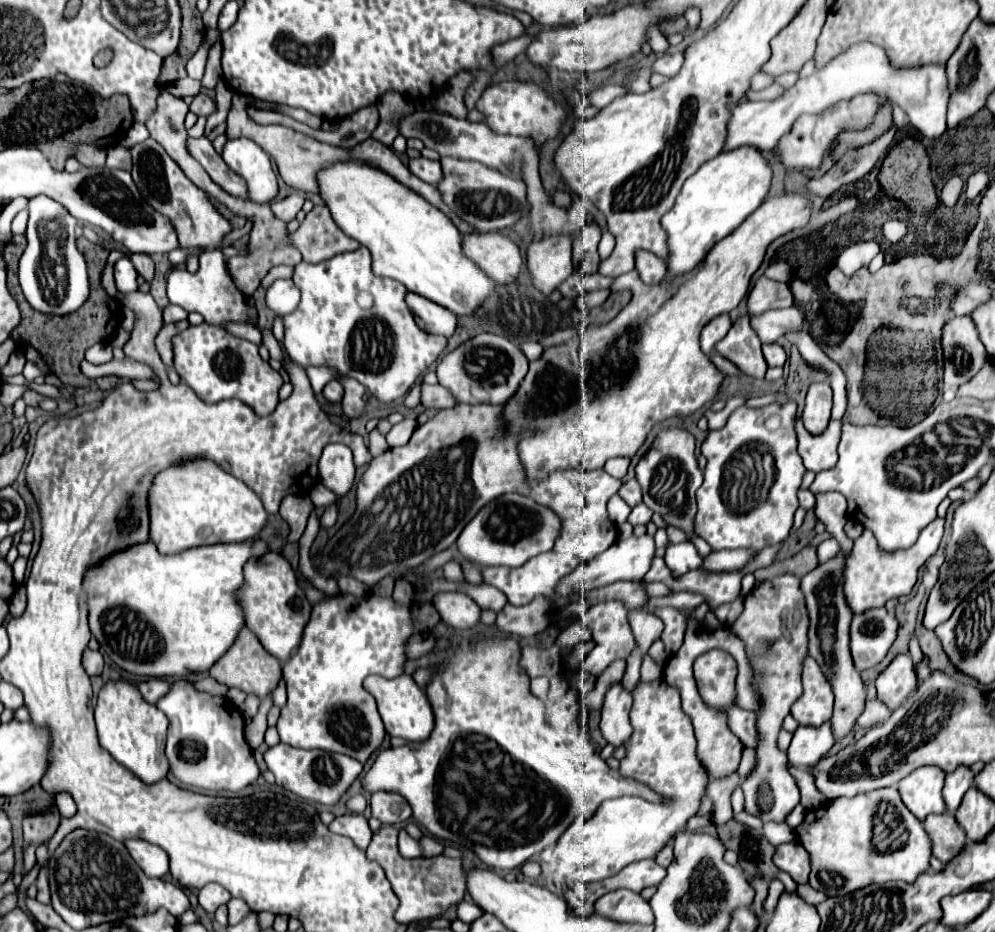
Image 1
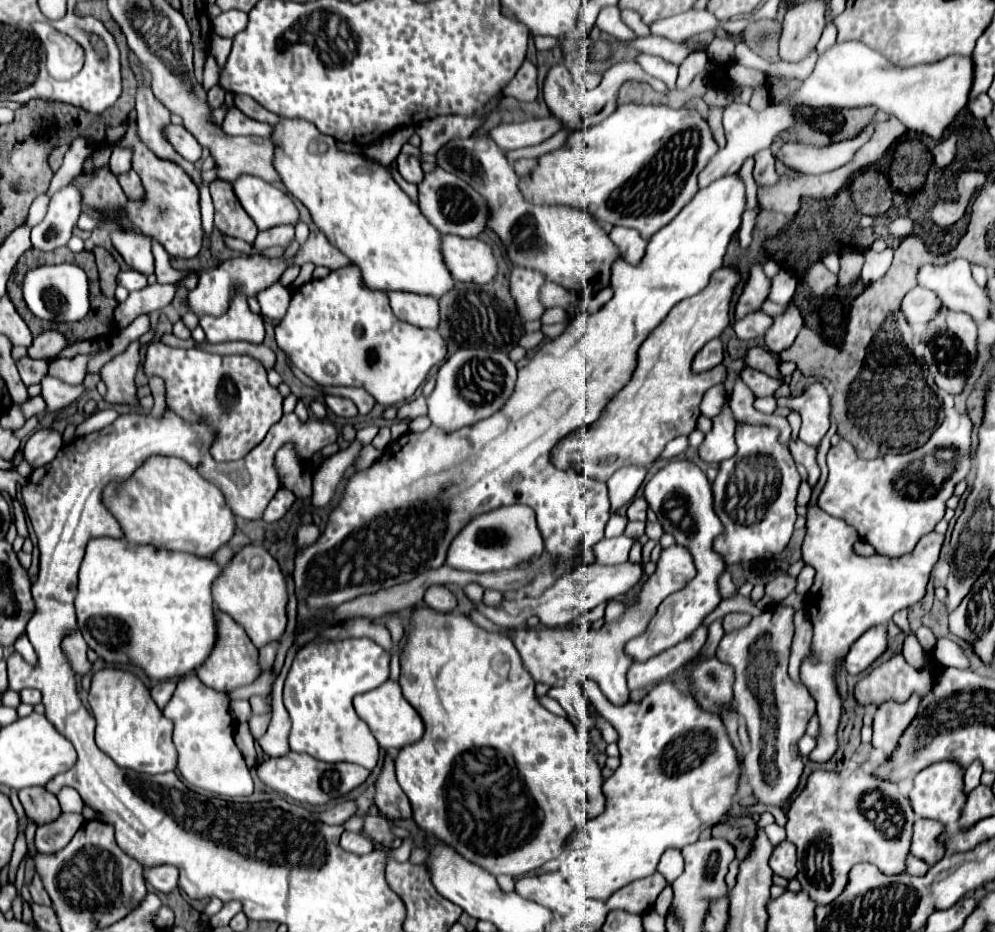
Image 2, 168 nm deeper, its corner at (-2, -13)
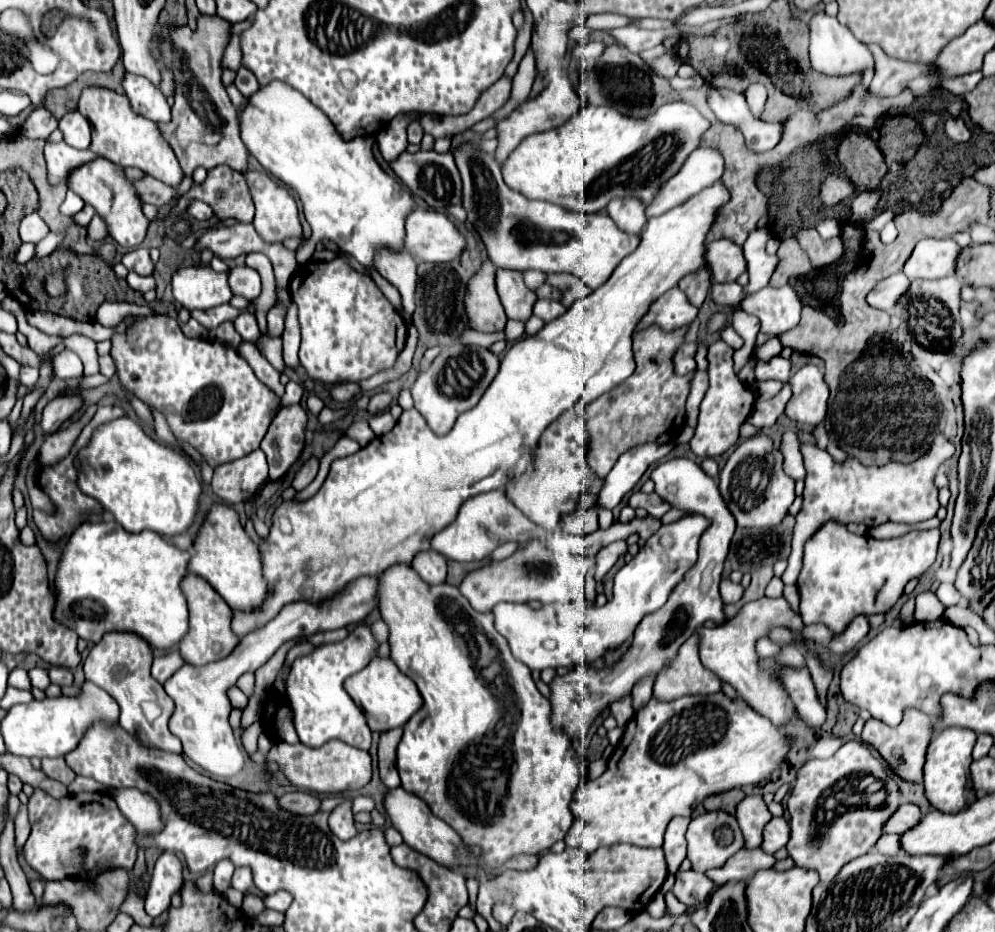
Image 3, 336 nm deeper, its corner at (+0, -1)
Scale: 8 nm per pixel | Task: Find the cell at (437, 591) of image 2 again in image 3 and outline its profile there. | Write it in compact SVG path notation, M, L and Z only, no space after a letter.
M435 551L429 553L419 553L411 567L417 571L417 575L429 583L429 585L441 585L445 583L447 577L447 559Z

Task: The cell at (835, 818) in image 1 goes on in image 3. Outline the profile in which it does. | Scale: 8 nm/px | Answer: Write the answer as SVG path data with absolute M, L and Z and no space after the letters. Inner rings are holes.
M849 741L849 743L845 743L845 745L843 745L833 757L829 757L829 759L811 759L811 761L807 761L807 763L801 767L801 771L799 771L799 775L797 775L797 781L795 781L795 787L791 789L791 795L789 795L789 801L787 801L787 809L789 809L789 815L791 815L791 819L789 819L789 825L791 825L791 841L787 843L787 853L789 853L789 857L795 861L797 867L801 867L801 869L815 869L815 871L819 873L819 877L821 877L821 883L831 883L833 877L839 873L839 869L841 869L847 861L851 861L851 859L855 859L855 857L867 853L867 851L879 841L879 837L883 835L883 821L887 821L887 817L891 817L891 813L895 813L895 809L899 809L899 805L901 805L899 787L897 787L897 783L887 775L885 769L887 769L887 763L885 763L883 759L879 759L879 757L873 757L871 751L869 751L863 743L859 743L859 741ZM859 771L867 771L867 773L875 775L877 779L881 779L881 781L885 783L885 789L887 789L887 803L885 803L885 807L881 807L881 809L853 809L853 811L849 811L849 813L843 813L843 815L835 817L835 819L831 821L831 825L825 827L823 833L817 831L817 827L815 827L815 813L817 813L817 801L821 799L821 795L823 795L827 789L831 789L839 779L843 779L843 777L847 777L847 775L851 775L851 773L859 773Z

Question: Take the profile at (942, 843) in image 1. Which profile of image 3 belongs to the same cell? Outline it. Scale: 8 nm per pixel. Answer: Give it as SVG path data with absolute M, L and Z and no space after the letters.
M903 803L895 815L885 823L885 833L905 833L905 829L911 829L911 825L919 825L919 817L923 817L921 809L913 803Z

